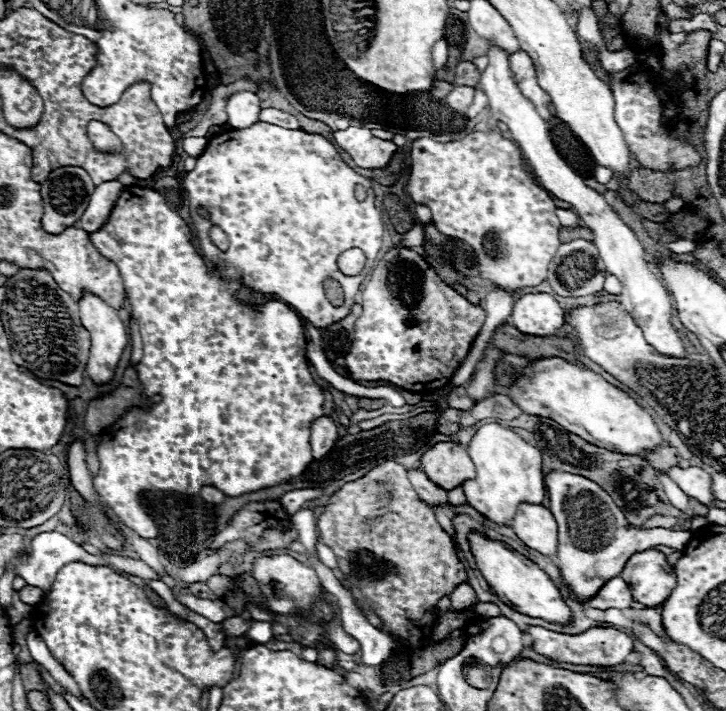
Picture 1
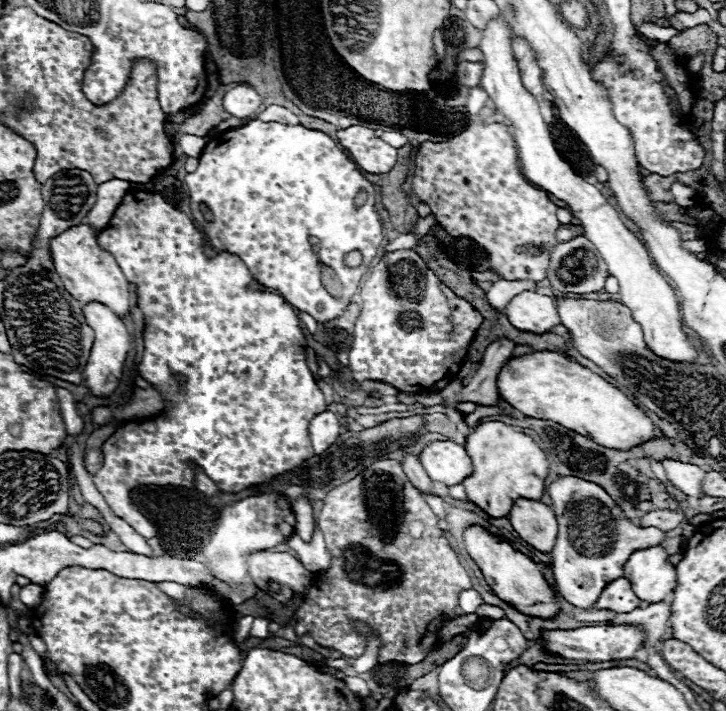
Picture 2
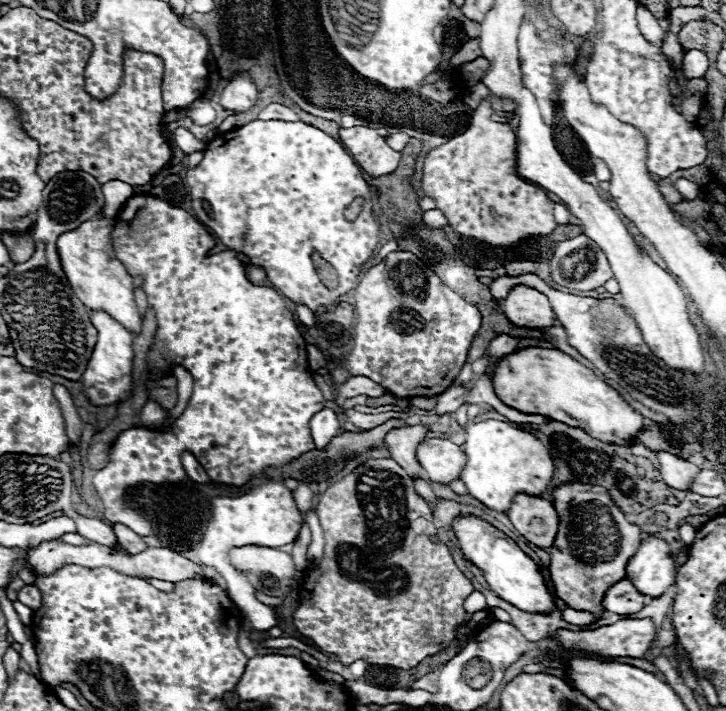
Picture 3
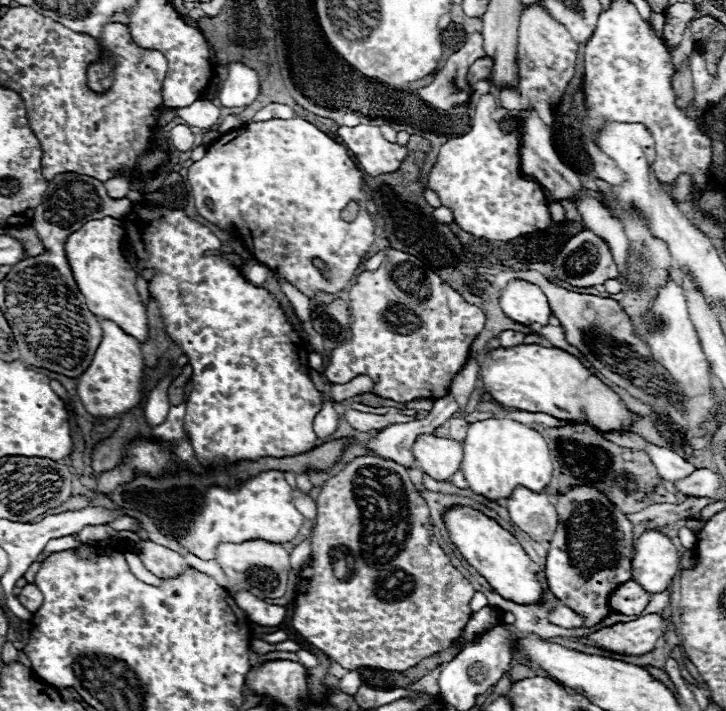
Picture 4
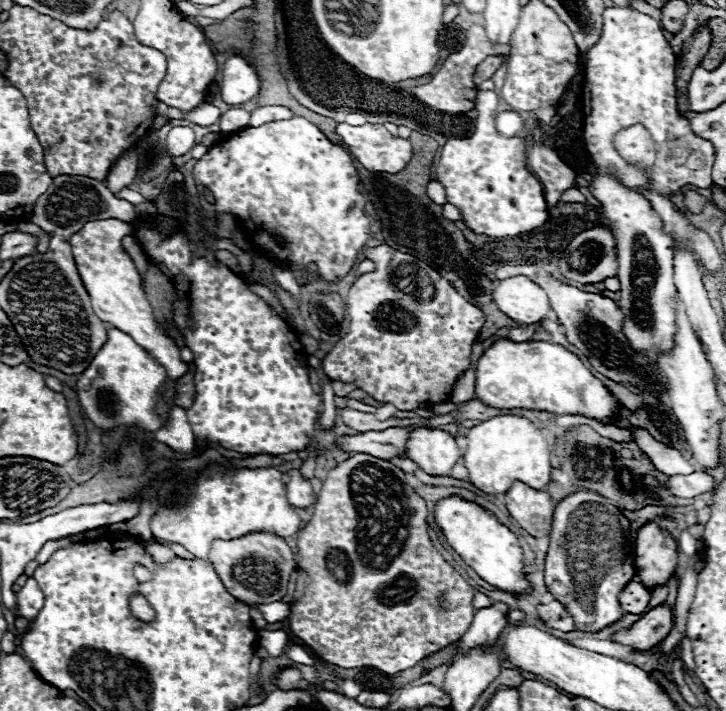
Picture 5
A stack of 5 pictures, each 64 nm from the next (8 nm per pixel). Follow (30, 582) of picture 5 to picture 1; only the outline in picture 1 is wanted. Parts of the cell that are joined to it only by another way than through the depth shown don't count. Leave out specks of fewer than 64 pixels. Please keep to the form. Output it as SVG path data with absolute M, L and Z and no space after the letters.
M24 586L24 588L20 590L20 600L22 600L24 604L30 604L30 606L38 604L38 602L42 600L42 596L44 596L44 592L42 592L40 588L36 588L36 586Z

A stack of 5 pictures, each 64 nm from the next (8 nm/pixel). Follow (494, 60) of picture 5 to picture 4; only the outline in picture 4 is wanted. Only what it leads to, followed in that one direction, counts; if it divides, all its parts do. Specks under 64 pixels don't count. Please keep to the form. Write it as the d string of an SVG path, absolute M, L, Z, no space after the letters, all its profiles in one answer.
M490 56L486 58L480 58L476 60L472 66L470 66L470 72L468 72L468 82L470 84L476 84L478 80L486 80L494 70L494 60Z

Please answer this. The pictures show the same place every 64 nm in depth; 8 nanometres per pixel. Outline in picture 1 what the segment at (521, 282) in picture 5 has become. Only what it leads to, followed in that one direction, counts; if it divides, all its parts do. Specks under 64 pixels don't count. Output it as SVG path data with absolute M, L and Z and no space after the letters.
M546 292L524 294L514 300L510 318L522 334L532 336L552 336L554 330L564 326L562 306Z

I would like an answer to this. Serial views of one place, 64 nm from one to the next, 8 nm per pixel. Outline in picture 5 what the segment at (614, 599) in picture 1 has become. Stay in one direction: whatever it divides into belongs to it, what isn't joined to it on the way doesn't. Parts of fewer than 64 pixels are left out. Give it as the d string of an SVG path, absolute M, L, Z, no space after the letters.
M630 582L620 594L620 604L628 614L644 614L648 610L650 598L652 598L650 588L646 588L642 582Z

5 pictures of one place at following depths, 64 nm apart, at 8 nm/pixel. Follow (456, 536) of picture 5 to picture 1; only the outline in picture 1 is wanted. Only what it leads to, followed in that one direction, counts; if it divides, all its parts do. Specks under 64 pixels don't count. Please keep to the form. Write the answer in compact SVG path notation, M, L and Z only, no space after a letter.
M472 532L468 536L472 554L476 558L478 570L482 572L482 576L486 578L486 582L490 584L492 592L508 606L514 606L516 612L532 616L532 618L542 618L546 622L556 622L556 624L566 624L572 616L570 608L566 606L560 590L556 588L556 584L526 556L510 550L506 544L502 542L494 542L488 540L484 534L480 532Z

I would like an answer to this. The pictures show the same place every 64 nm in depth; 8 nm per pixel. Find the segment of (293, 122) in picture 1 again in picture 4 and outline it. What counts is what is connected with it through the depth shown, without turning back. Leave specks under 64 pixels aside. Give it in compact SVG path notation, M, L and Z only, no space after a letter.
M268 104L262 110L258 110L252 120L254 122L264 122L264 120L272 120L272 118L294 118L294 112L286 104Z

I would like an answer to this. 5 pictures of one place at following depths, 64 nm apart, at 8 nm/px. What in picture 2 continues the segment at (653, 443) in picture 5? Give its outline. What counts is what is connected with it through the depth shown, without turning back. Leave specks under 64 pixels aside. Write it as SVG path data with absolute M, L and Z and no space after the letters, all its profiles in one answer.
M662 460L664 464L664 470L666 470L666 478L670 480L672 486L676 486L678 490L682 490L684 494L688 496L704 496L702 490L700 490L700 482L704 478L704 470L700 470L698 466L694 464L684 464L684 462L678 462L678 460Z

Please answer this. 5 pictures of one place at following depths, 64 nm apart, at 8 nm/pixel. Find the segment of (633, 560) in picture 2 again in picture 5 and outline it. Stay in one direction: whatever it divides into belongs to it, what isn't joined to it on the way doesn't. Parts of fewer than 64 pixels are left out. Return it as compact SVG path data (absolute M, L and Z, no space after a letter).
M656 522L640 526L636 532L634 564L646 586L664 586L678 566L678 548L672 534Z

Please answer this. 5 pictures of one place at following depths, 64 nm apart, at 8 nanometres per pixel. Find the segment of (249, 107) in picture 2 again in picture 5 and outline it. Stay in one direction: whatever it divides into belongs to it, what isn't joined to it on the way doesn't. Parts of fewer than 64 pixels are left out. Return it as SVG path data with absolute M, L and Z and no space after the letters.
M232 54L224 62L224 70L222 70L222 88L220 88L222 100L226 104L236 106L256 96L258 90L260 90L258 72L242 56Z

